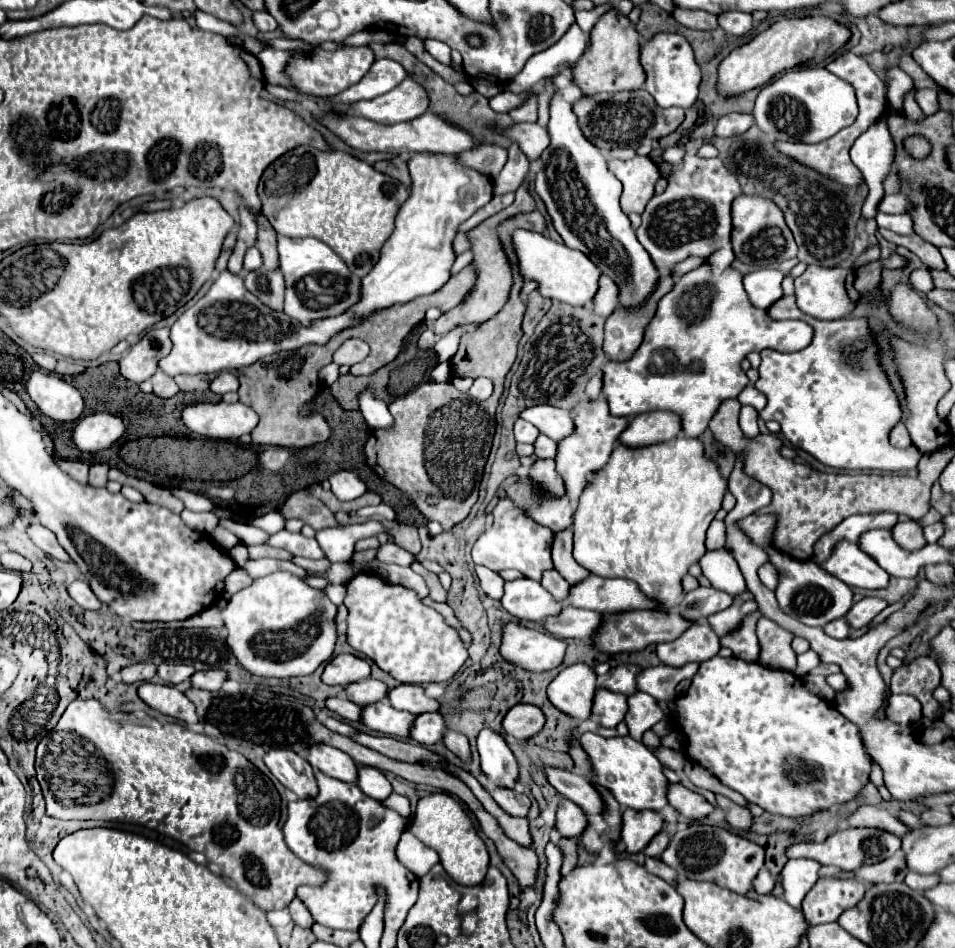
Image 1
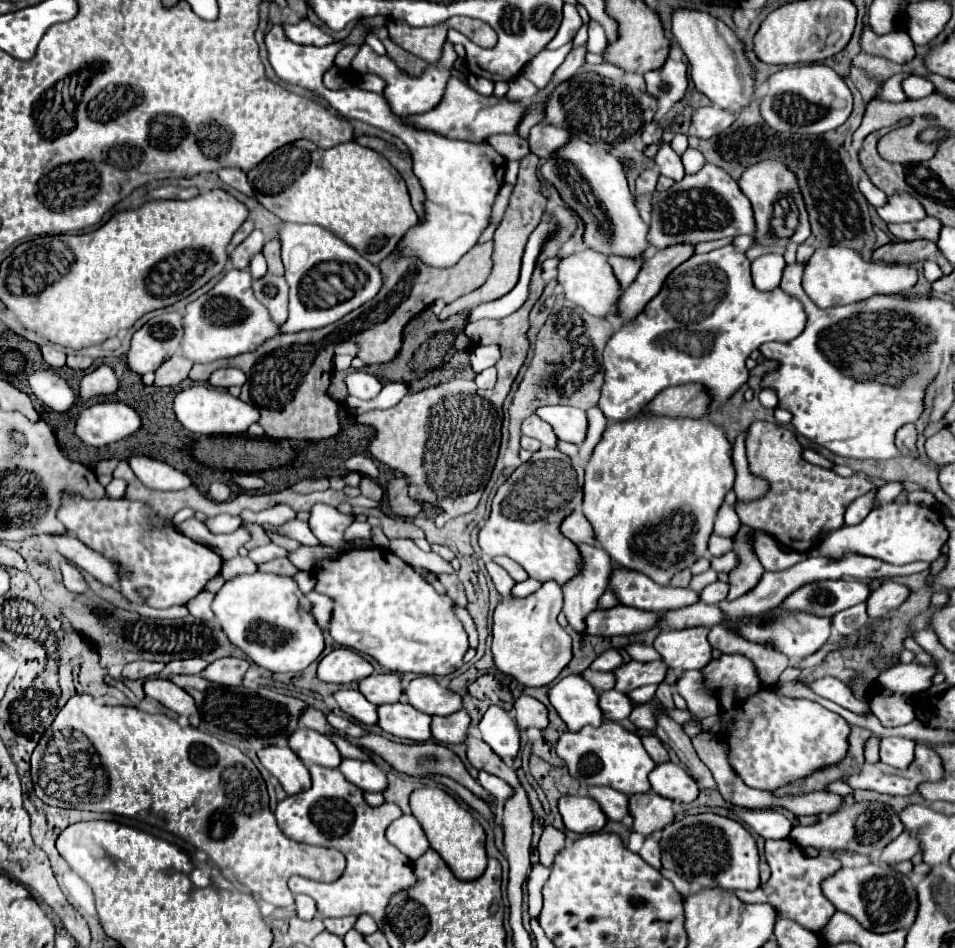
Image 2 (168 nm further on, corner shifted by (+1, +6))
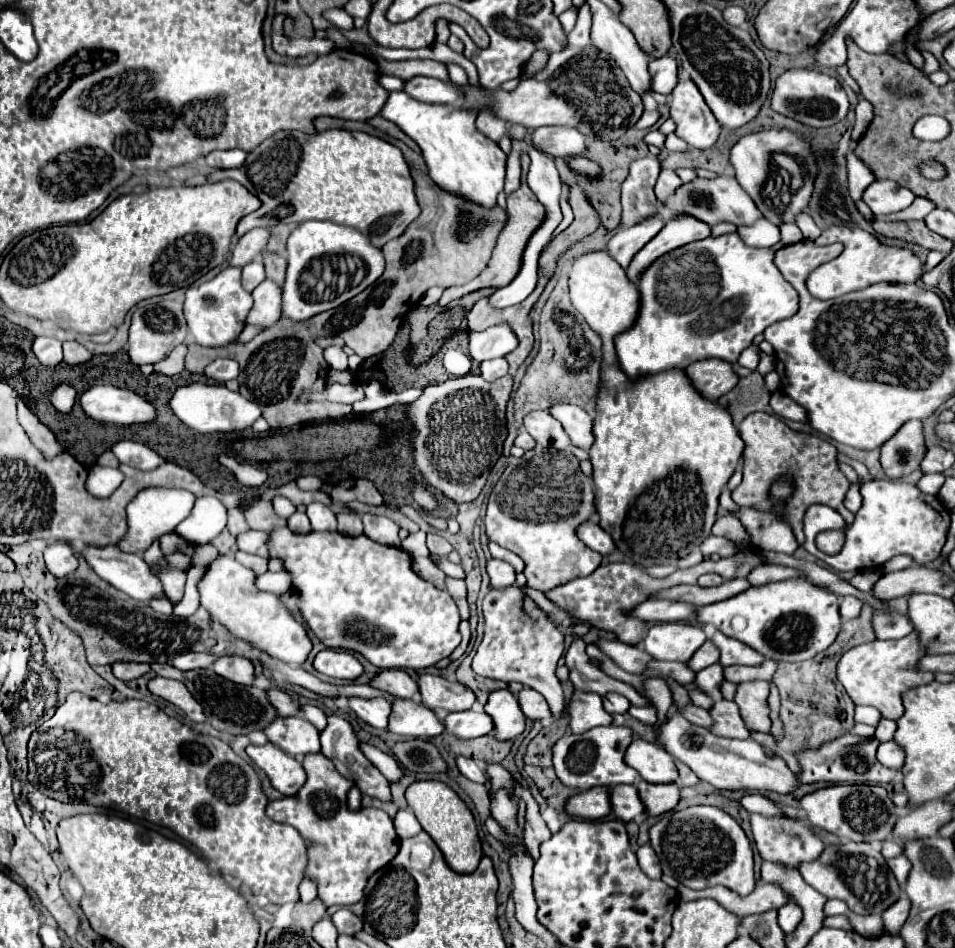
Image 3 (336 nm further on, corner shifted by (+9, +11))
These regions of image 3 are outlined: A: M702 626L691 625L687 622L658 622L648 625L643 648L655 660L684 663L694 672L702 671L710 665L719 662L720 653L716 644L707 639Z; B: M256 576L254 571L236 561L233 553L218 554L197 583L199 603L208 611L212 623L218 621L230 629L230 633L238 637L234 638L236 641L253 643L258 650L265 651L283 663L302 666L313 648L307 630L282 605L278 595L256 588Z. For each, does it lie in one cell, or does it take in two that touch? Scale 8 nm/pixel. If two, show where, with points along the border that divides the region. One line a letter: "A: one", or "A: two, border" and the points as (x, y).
A: two, border (707, 640), (694, 652), (684, 663)
B: one

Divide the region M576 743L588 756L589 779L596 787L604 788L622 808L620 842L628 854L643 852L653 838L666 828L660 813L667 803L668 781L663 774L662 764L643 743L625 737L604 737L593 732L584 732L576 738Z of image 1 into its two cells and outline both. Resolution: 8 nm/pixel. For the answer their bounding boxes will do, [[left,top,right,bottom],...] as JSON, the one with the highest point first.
[[576,732,668,811],[620,809,666,854]]

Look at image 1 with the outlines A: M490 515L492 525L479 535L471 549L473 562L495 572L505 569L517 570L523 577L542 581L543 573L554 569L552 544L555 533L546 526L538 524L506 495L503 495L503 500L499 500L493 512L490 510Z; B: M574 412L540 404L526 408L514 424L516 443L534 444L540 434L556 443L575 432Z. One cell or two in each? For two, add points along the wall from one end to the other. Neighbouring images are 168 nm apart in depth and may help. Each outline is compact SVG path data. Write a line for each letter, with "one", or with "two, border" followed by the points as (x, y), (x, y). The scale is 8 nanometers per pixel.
A: one
B: two, border (520, 417), (532, 423), (541, 433)

